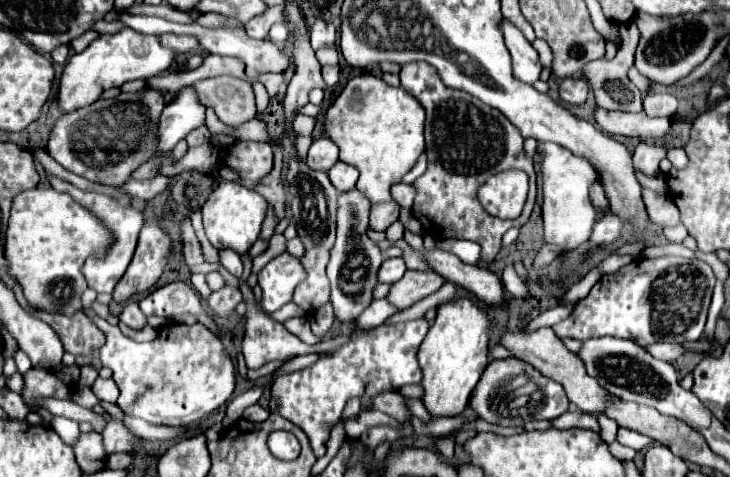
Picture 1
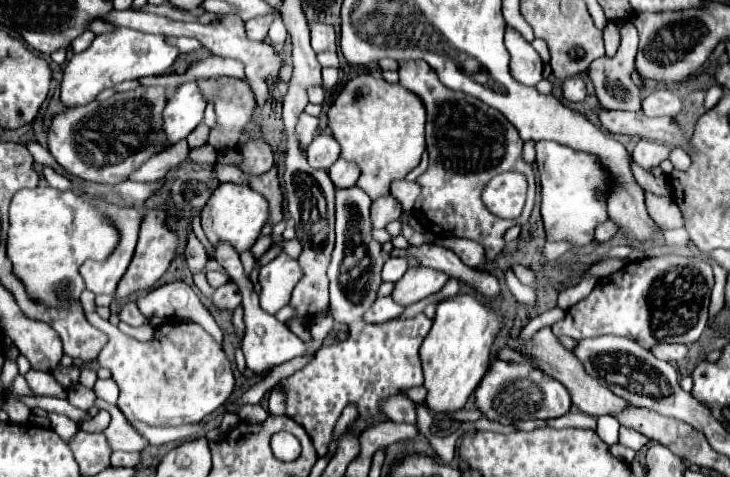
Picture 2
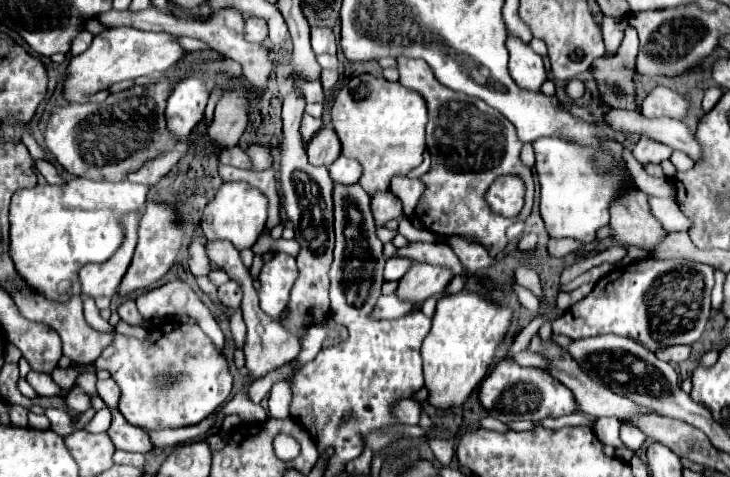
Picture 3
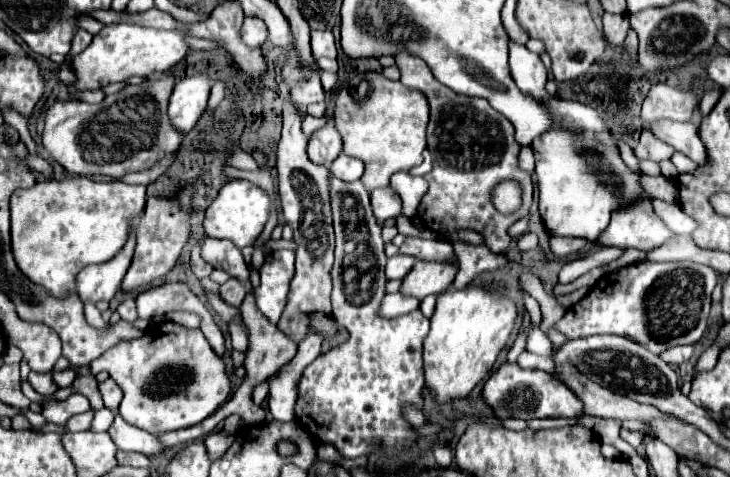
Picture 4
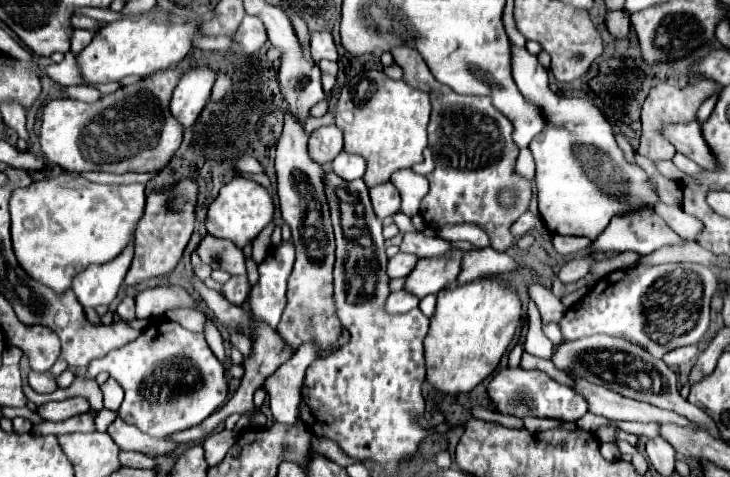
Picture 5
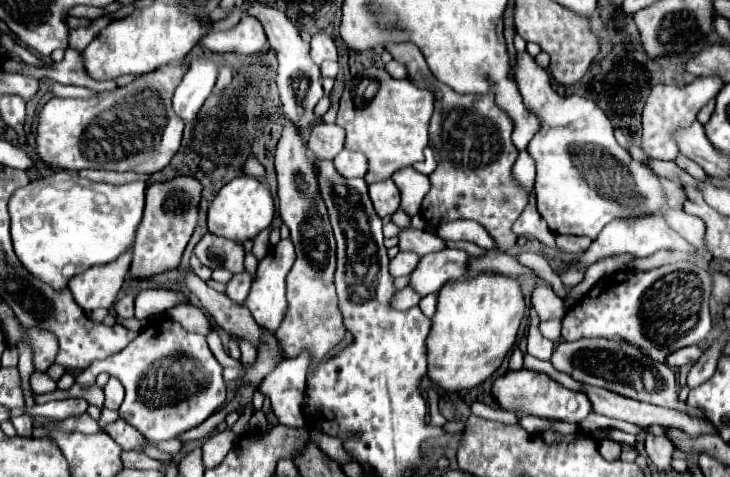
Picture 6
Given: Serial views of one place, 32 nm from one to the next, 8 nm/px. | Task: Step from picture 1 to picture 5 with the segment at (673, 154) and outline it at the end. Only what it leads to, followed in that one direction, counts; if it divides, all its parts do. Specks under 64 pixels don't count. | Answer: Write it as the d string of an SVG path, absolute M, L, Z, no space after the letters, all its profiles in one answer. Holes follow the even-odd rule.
M676 154L672 162L674 162L684 174L688 174L688 176L702 176L702 168L696 166L692 160L688 160L688 158L682 156L682 154Z

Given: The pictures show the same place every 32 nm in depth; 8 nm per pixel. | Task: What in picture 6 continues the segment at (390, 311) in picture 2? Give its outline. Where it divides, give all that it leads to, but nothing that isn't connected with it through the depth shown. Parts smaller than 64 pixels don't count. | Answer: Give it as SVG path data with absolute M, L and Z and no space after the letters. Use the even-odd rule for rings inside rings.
M408 286L408 288L404 288L404 290L398 292L398 296L396 296L396 300L392 300L392 304L394 304L398 310L408 310L408 308L412 308L412 306L418 306L420 298L422 298L422 296Z

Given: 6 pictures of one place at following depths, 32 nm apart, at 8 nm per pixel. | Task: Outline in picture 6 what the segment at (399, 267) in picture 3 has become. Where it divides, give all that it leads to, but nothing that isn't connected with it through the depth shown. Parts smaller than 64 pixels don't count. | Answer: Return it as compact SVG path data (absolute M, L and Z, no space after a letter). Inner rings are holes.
M398 252L396 258L390 260L390 272L394 278L398 276L408 276L414 272L414 268L418 266L420 256L416 252Z

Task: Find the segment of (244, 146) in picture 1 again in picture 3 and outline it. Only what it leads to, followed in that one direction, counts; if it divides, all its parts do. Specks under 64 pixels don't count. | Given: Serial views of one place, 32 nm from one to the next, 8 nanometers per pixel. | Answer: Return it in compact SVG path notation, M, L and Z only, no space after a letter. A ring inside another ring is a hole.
M250 146L248 154L250 154L250 160L254 162L254 170L266 170L266 168L270 168L272 158L270 158L270 154L268 154L266 148L262 148L262 146Z

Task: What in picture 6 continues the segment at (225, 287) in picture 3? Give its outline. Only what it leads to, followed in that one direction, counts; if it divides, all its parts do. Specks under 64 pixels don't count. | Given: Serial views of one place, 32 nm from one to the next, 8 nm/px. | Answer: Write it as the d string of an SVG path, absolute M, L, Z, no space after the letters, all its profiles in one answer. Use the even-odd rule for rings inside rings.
M246 270L244 274L234 274L232 280L228 282L228 290L226 290L226 296L232 298L234 302L242 304L250 292L250 286L252 286L252 274Z

